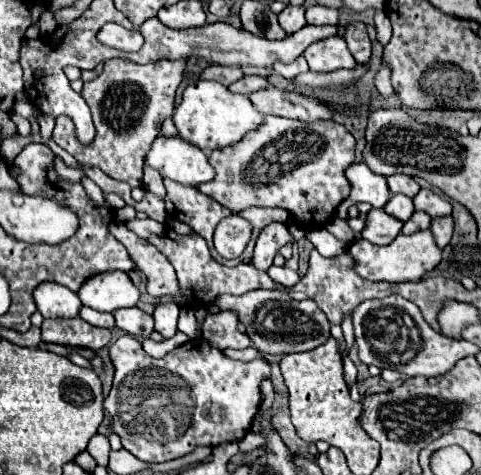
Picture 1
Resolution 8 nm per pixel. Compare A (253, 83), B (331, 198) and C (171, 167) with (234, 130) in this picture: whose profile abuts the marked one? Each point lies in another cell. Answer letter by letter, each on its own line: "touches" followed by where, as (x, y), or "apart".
A: touches (236, 92)
B: touches (240, 140)
C: touches (193, 144)

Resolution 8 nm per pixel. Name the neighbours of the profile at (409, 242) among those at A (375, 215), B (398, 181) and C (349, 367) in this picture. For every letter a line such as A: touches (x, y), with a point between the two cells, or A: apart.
A: touches (382, 245)
B: apart
C: apart

